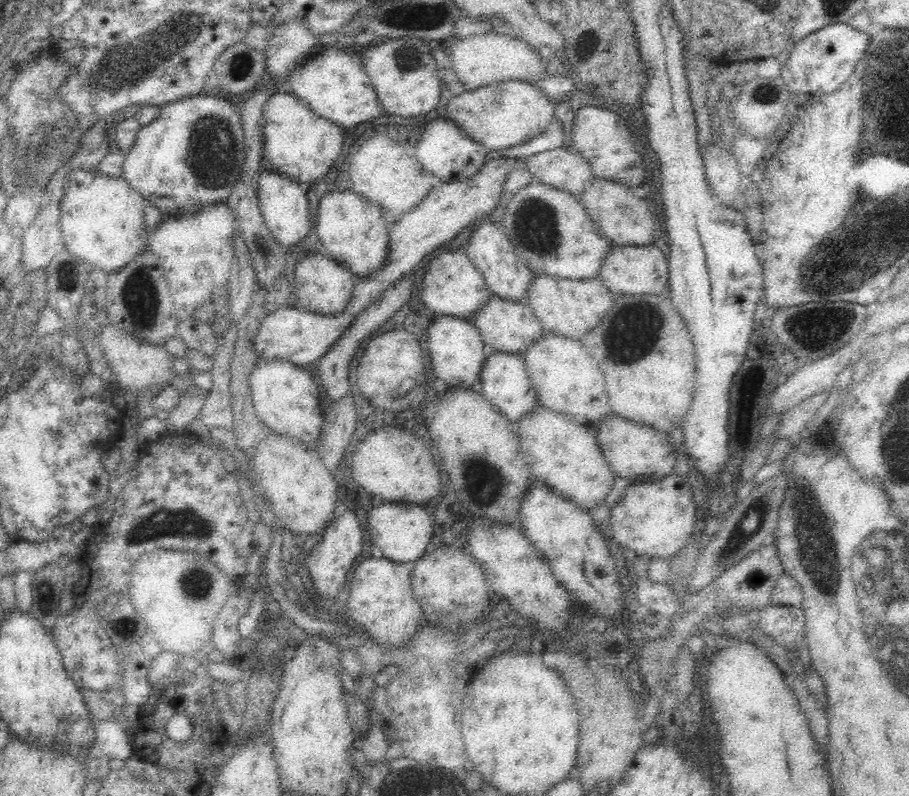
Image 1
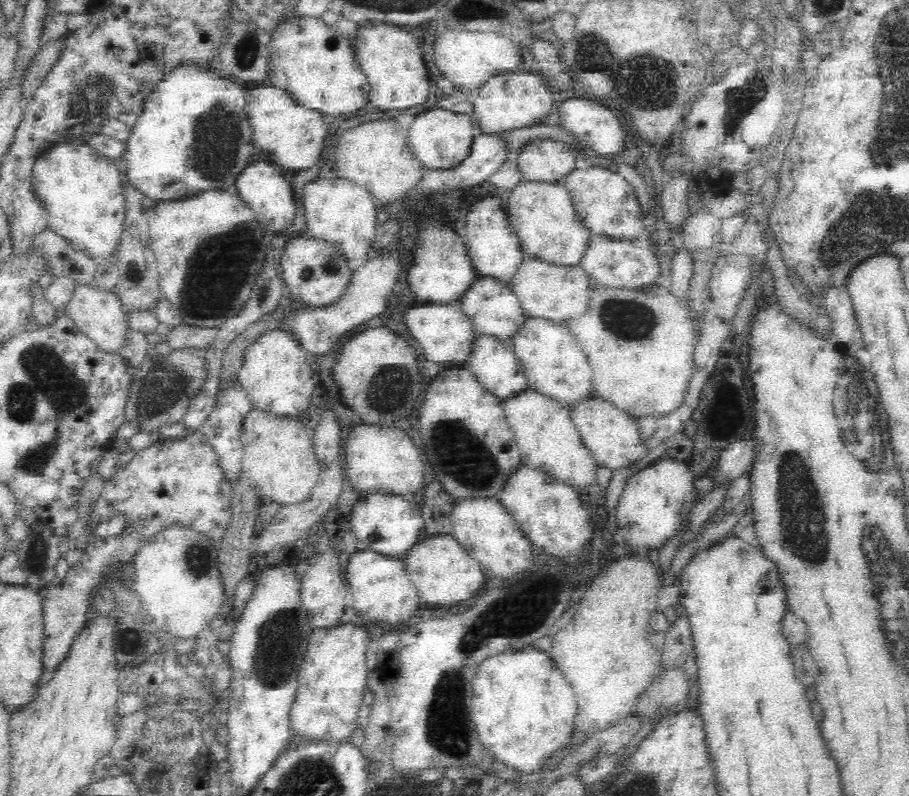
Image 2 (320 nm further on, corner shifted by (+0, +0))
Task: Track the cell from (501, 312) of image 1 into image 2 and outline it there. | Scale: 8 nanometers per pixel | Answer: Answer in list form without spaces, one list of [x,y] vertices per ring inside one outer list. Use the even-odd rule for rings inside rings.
[[[479,277],[460,300],[461,310],[473,324],[477,336],[490,336],[502,342],[511,342],[528,317],[510,284],[502,284],[493,278]]]

